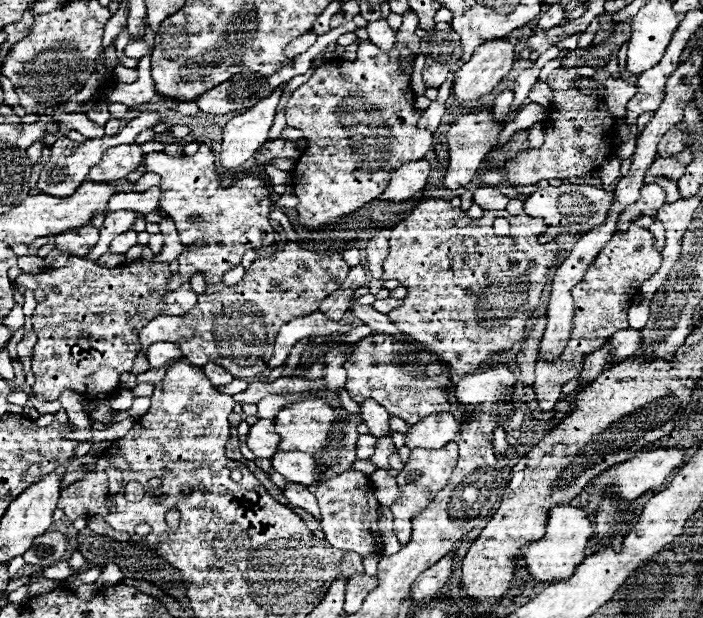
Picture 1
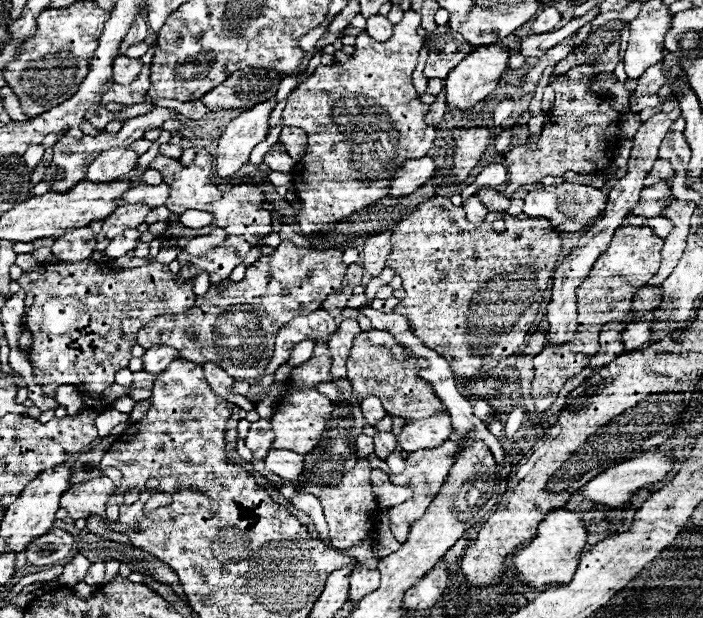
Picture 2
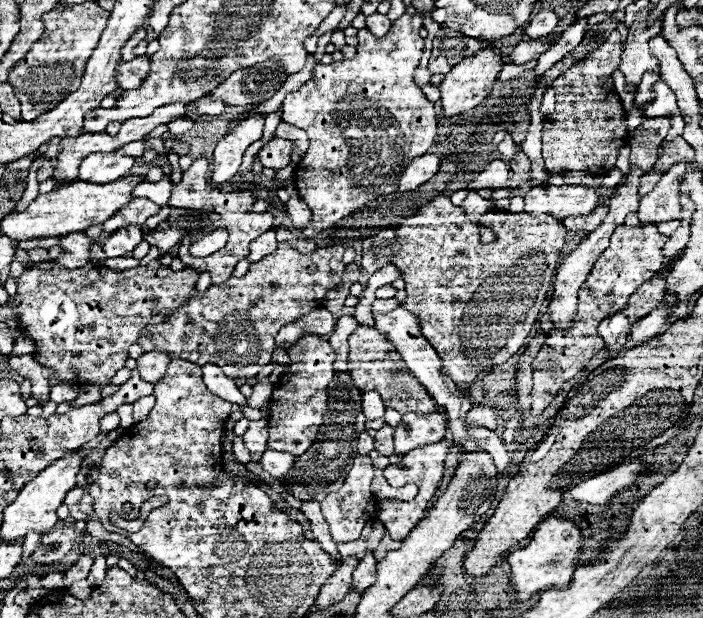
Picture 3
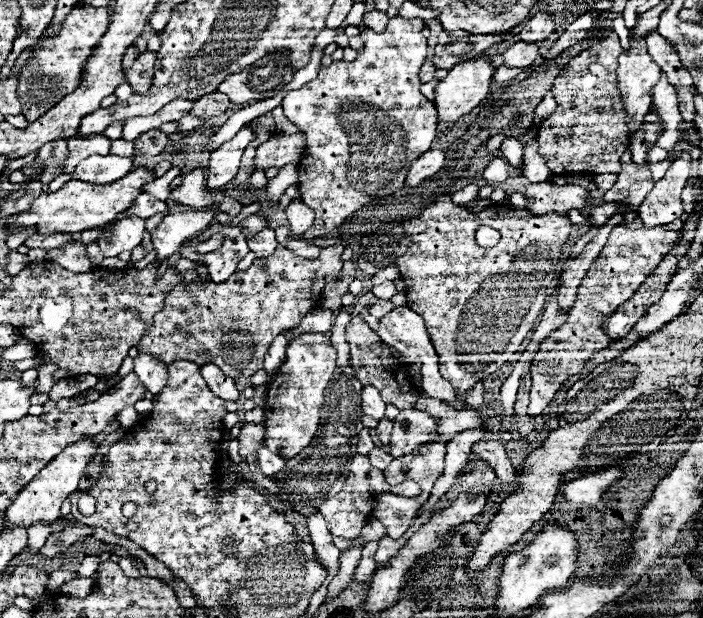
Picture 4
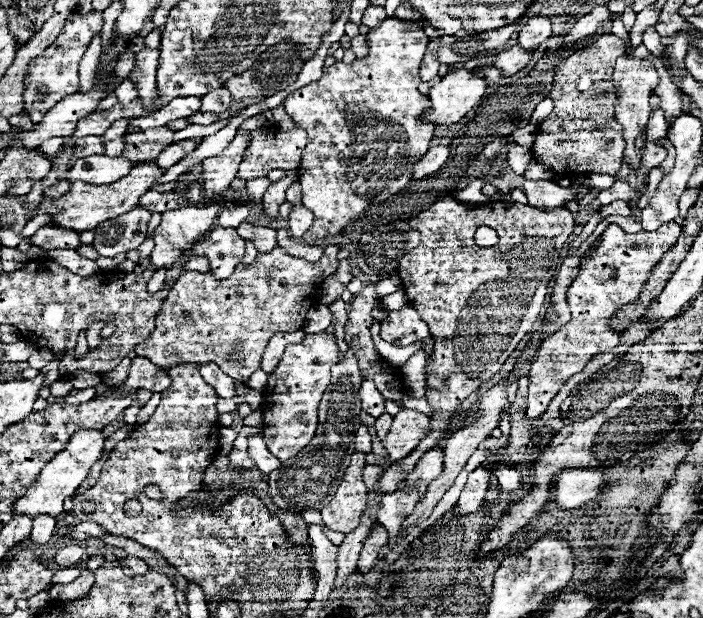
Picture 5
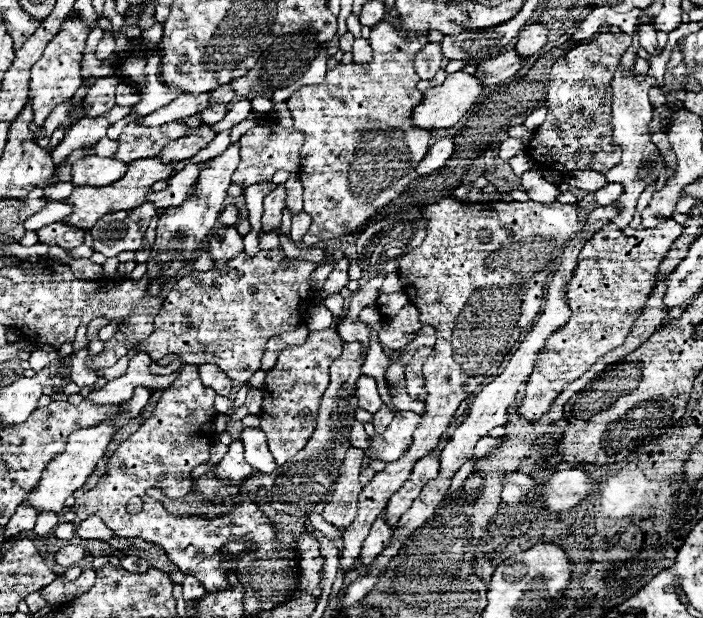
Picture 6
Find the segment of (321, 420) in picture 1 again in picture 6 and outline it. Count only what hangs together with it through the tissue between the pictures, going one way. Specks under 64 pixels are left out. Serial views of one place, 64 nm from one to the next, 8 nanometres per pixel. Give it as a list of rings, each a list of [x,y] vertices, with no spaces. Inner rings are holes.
[[[326,328],[310,332],[308,340],[302,346],[288,346],[286,350],[282,350],[276,366],[266,372],[266,384],[262,388],[264,404],[260,412],[260,428],[266,432],[268,448],[278,464],[284,464],[292,456],[296,456],[312,438],[312,432],[316,428],[318,406],[330,378],[330,364],[340,354],[342,340],[338,332]]]

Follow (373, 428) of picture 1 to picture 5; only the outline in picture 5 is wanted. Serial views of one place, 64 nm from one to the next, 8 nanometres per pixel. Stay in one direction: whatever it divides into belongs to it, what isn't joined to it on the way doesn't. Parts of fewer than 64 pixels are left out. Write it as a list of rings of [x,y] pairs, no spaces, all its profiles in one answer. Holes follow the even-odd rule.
[[[362,382],[360,388],[360,400],[362,400],[362,410],[368,412],[370,416],[378,418],[384,412],[384,398],[382,394],[376,390],[374,382]]]

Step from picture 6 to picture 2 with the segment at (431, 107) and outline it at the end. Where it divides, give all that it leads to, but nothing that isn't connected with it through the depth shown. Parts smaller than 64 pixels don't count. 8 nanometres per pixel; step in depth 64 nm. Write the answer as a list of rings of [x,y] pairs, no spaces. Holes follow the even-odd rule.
[[[486,44],[486,46],[478,46],[474,52],[470,52],[446,78],[446,102],[452,108],[470,108],[474,104],[478,104],[480,100],[488,98],[494,88],[498,86],[500,76],[504,74],[504,70],[508,68],[508,58],[510,58],[510,50],[502,44]]]

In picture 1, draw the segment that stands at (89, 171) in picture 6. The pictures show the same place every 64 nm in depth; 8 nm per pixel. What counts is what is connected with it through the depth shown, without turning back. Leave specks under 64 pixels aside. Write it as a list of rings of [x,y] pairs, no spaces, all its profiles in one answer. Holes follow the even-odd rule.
[[[122,144],[104,152],[102,160],[90,168],[90,182],[114,182],[136,170],[142,162],[142,148],[138,144]]]

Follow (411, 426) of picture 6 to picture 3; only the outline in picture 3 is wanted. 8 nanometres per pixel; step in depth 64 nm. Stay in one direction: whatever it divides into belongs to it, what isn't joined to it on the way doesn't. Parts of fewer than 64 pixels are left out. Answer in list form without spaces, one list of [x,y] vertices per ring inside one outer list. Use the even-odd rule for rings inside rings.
[[[404,414],[402,422],[396,428],[394,434],[394,448],[396,454],[402,456],[414,448],[426,446],[426,444],[436,444],[444,440],[448,432],[448,420],[444,414],[428,414],[428,416],[418,416],[418,414]]]

